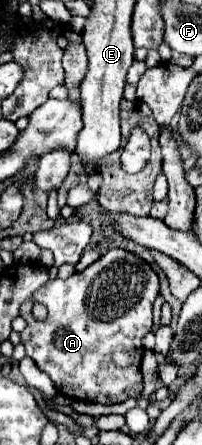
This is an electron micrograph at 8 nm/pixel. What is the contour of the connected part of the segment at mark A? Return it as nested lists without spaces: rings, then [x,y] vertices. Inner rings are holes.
[[[120,248],[108,250],[84,272],[72,274],[68,280],[56,278],[46,282],[40,290],[36,290],[36,294],[32,294],[28,302],[24,302],[20,316],[26,320],[26,328],[20,332],[20,338],[26,348],[26,356],[52,378],[58,394],[64,394],[66,398],[100,404],[120,404],[128,398],[138,398],[142,392],[142,338],[152,330],[152,306],[158,290],[160,280],[156,272],[142,262],[140,256]],[[34,302],[40,302],[48,308],[48,318],[44,322],[28,318],[30,304]]]

